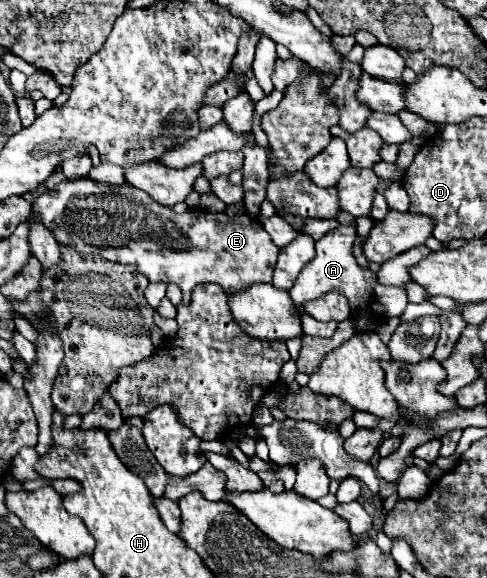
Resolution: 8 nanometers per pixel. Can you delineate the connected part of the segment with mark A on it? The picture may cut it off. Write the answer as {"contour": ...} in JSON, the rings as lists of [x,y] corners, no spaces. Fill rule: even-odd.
{"contour":[[[337,226],[335,230],[327,232],[321,240],[315,242],[315,258],[303,268],[299,278],[295,280],[295,286],[289,290],[289,296],[297,310],[313,298],[319,298],[327,292],[341,292],[351,302],[353,314],[369,314],[375,318],[391,318],[401,316],[407,306],[407,294],[403,288],[385,288],[377,282],[377,276],[371,270],[361,268],[353,258],[353,242],[355,242],[355,226]],[[379,300],[379,302],[373,302]],[[303,302],[303,304],[301,304]],[[383,314],[383,316],[381,316]]]}

